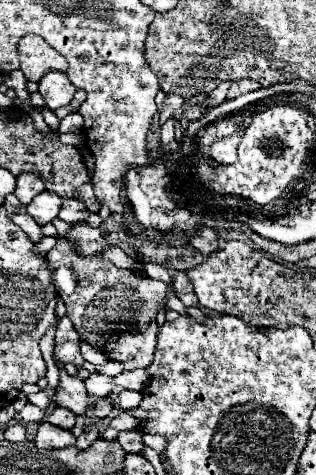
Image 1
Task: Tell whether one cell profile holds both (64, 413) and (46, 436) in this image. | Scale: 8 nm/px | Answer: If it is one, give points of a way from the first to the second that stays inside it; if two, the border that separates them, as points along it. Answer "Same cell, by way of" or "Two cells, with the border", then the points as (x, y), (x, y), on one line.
Two cells, with the border (45, 421), (51, 422), (56, 426), (60, 426), (60, 428), (71, 430)

